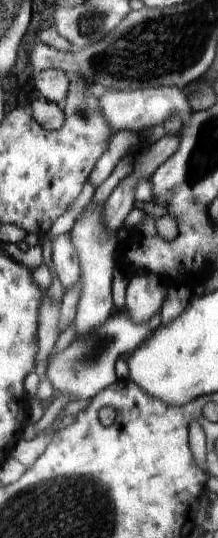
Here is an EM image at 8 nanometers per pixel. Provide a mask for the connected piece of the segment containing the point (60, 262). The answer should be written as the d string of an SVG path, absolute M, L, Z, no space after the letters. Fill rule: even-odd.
M65 232L54 237L51 257L56 276L58 276L58 280L60 280L64 289L73 287L77 278L80 277L81 270L71 232Z

